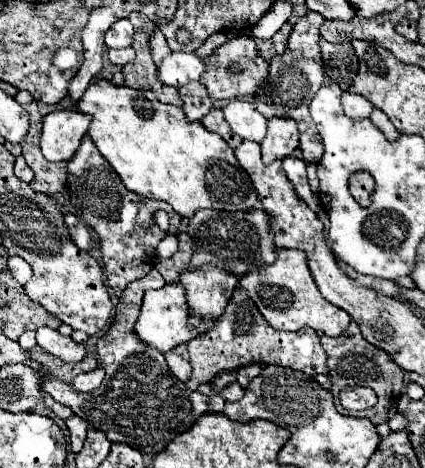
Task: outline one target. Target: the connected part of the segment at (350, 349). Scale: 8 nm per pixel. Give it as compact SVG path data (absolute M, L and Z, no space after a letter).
M352 323L344 335L332 339L332 337L322 337L322 347L328 355L328 369L330 369L330 377L332 377L332 395L336 399L336 395L346 387L346 385L366 385L370 389L376 391L378 395L378 403L368 409L362 411L362 417L368 417L372 423L380 425L386 423L394 413L396 413L396 405L398 405L398 397L402 391L402 369L392 361L392 357L382 351L380 347L370 345L356 323Z

